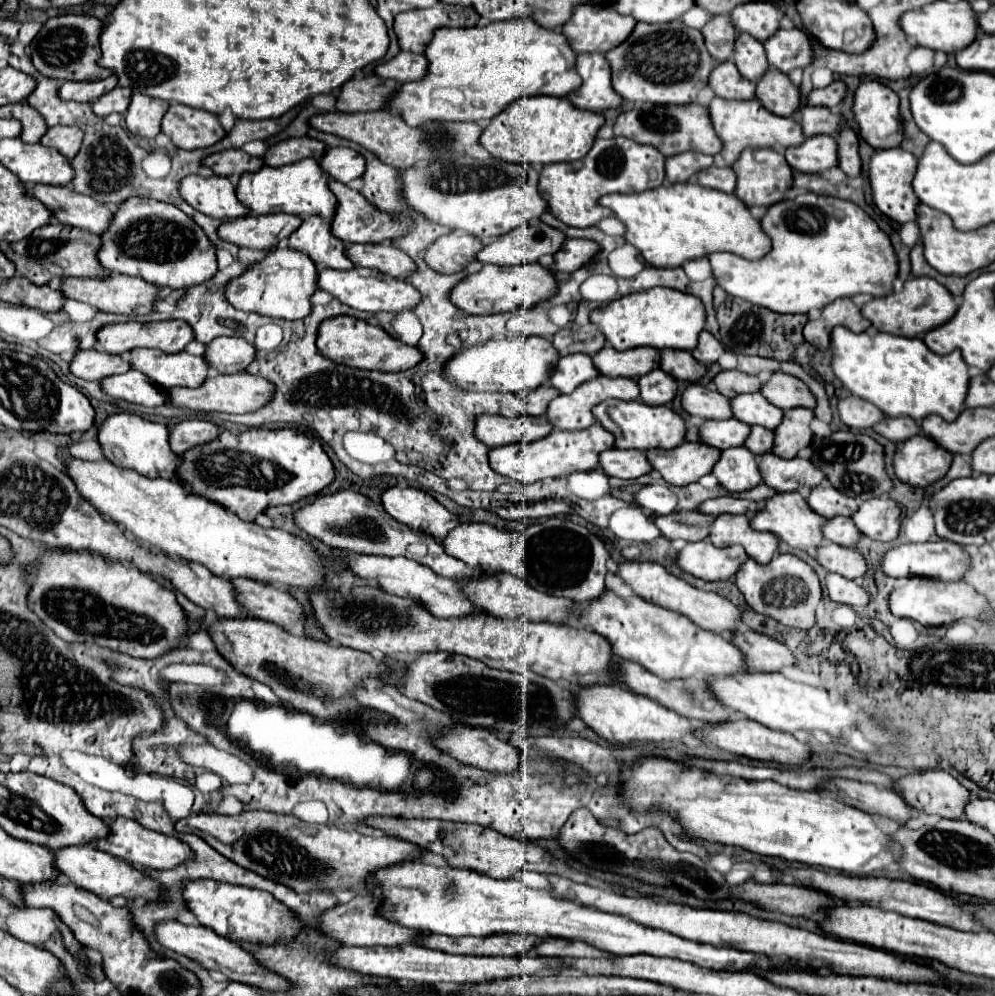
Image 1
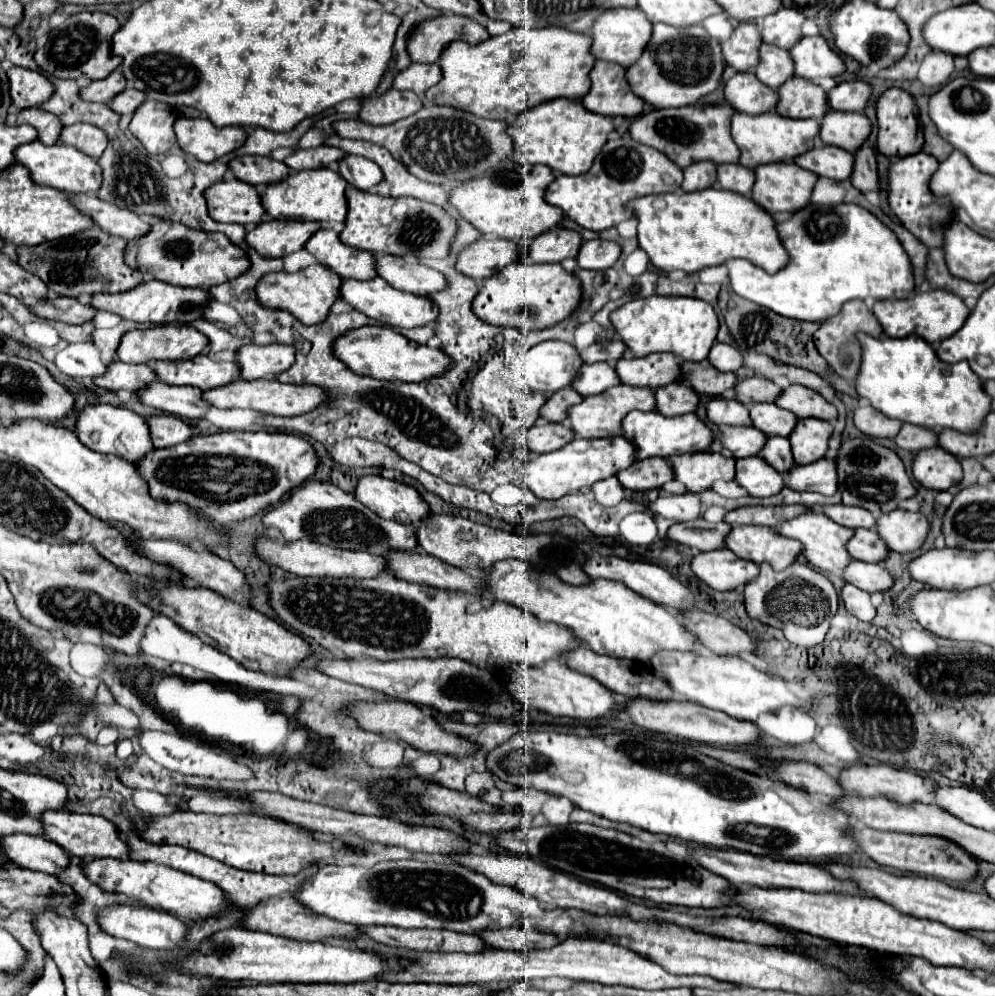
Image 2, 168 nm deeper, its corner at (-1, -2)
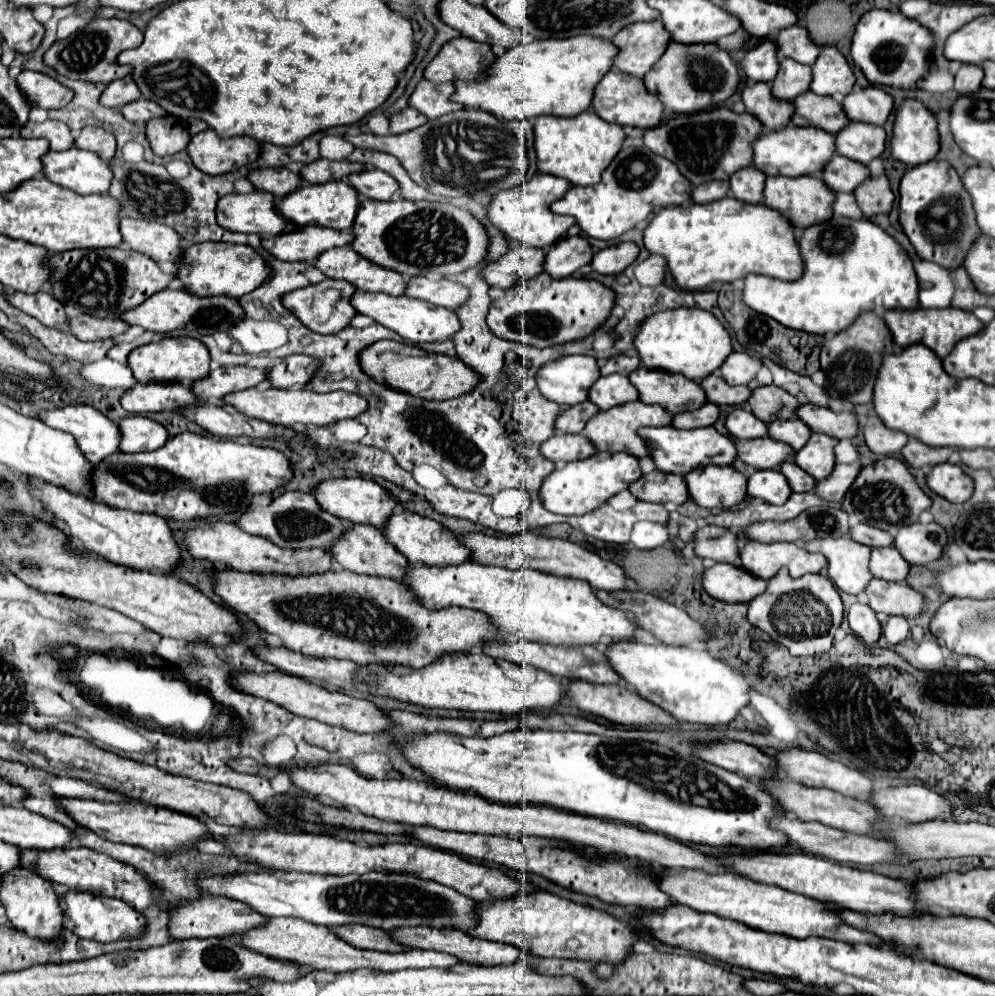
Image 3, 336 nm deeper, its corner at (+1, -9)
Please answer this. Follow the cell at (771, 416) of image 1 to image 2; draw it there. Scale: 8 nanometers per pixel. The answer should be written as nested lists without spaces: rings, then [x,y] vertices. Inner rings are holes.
[[[754,403],[750,405],[750,417],[756,429],[774,437],[788,437],[798,423],[798,417],[786,409],[780,409],[774,403]]]

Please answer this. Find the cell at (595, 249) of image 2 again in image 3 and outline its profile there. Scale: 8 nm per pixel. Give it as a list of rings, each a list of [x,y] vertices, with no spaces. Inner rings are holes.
[[[622,242],[604,250],[598,250],[592,256],[592,270],[598,274],[620,274],[630,266],[638,256],[638,246],[634,242]]]

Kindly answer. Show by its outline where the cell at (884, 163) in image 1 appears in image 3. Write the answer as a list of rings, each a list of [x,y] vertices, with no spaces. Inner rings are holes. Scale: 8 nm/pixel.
[[[930,160],[910,168],[900,180],[900,224],[922,260],[936,262],[944,268],[958,268],[966,248],[978,238],[970,196],[960,184],[956,170],[942,160]]]

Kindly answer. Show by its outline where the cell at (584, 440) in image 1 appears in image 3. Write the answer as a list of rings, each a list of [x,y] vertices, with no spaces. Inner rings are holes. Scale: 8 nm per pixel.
[[[594,452],[590,458],[574,460],[564,466],[556,466],[548,476],[544,476],[538,490],[540,500],[546,510],[554,514],[586,514],[608,502],[610,496],[626,490],[640,476],[638,458],[626,452]]]

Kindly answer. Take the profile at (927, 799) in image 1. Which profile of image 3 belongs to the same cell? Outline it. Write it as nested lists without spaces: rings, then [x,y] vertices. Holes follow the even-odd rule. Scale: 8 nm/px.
[[[794,748],[794,750],[788,750],[788,752],[780,752],[776,756],[776,760],[778,760],[778,764],[782,764],[782,768],[786,768],[786,776],[790,776],[790,780],[800,782],[804,786],[830,788],[830,790],[840,792],[846,798],[856,798],[856,800],[862,800],[862,802],[866,802],[870,798],[870,794],[874,792],[874,784],[872,784],[872,780],[866,774],[862,774],[862,772],[858,772],[854,768],[848,768],[842,762],[830,760],[824,754],[814,752],[814,750]]]

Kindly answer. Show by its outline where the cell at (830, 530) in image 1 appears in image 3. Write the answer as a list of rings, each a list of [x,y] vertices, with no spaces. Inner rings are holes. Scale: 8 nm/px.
[[[894,546],[872,548],[870,554],[870,572],[874,578],[882,578],[888,582],[904,582],[910,564],[902,560],[900,552]]]

